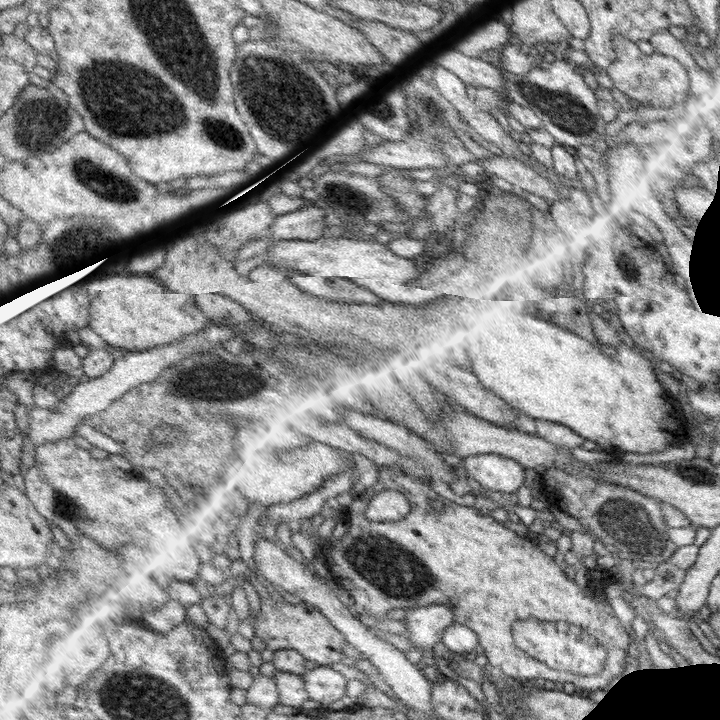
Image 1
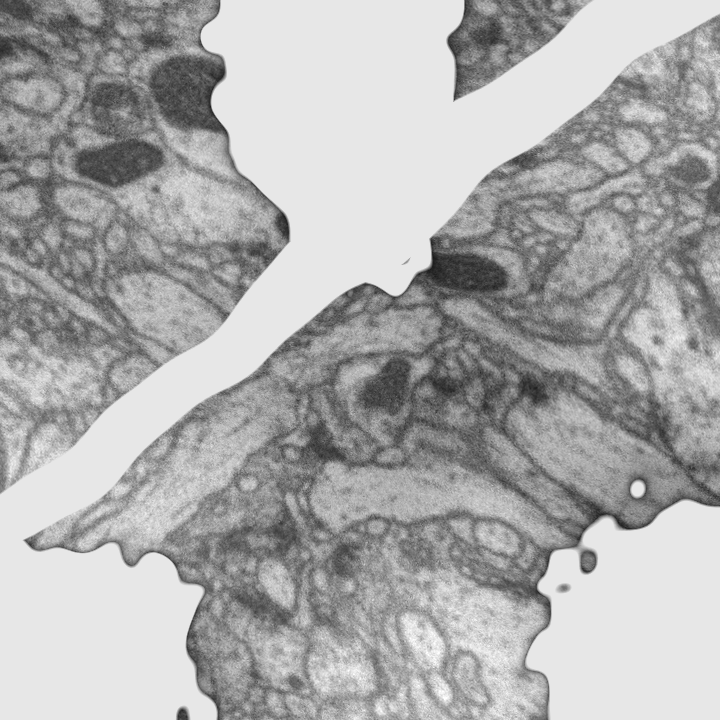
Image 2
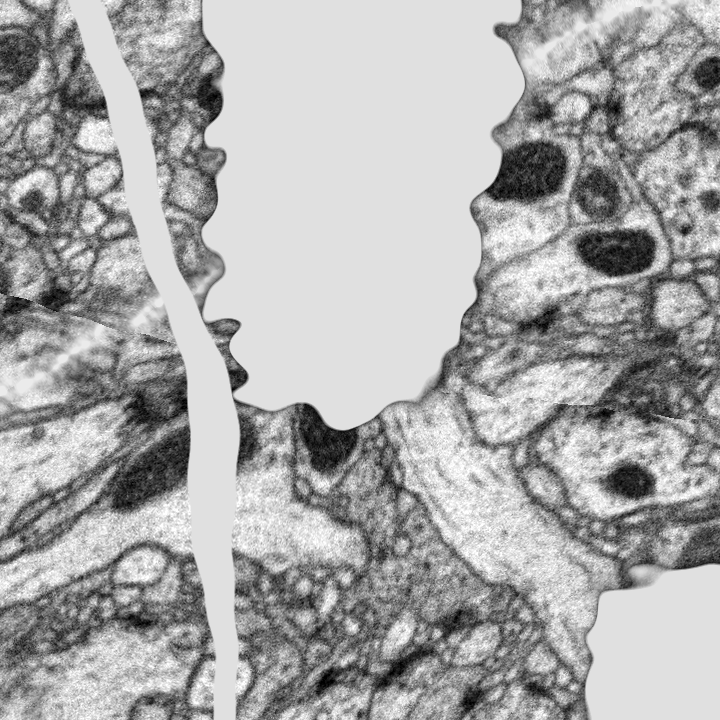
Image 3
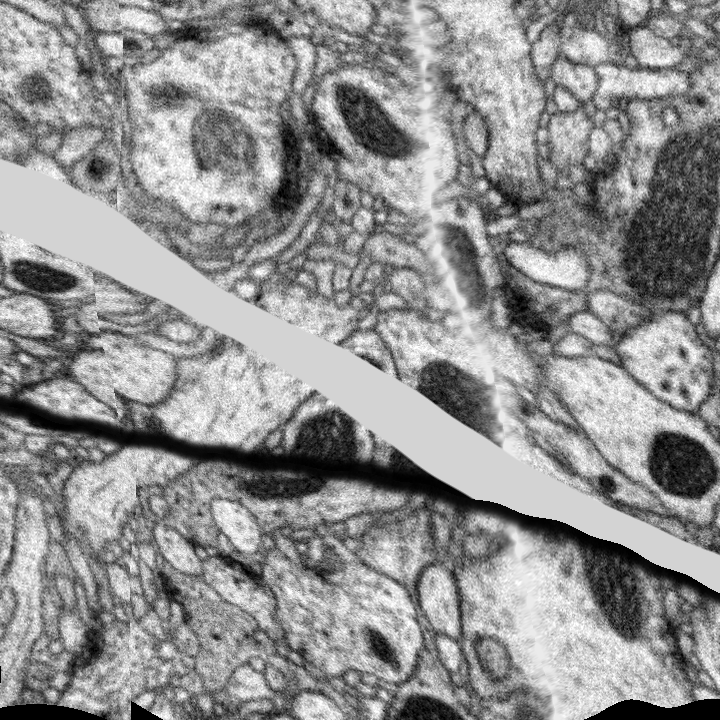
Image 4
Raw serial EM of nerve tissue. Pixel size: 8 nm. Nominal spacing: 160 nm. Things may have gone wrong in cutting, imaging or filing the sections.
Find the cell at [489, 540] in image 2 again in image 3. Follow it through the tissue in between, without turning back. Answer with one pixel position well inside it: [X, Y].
[140, 566]

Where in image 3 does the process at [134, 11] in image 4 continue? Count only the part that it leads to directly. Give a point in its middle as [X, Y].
[597, 86]

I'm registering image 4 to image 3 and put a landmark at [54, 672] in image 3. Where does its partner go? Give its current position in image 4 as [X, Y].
[569, 584]

